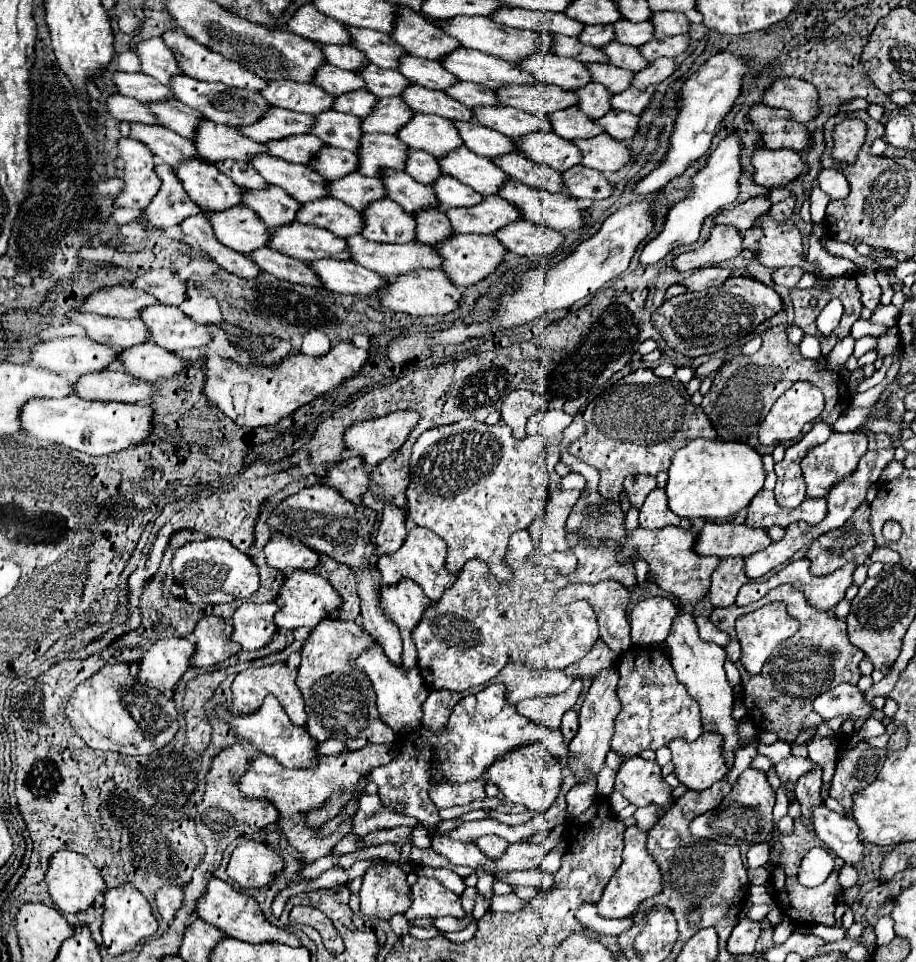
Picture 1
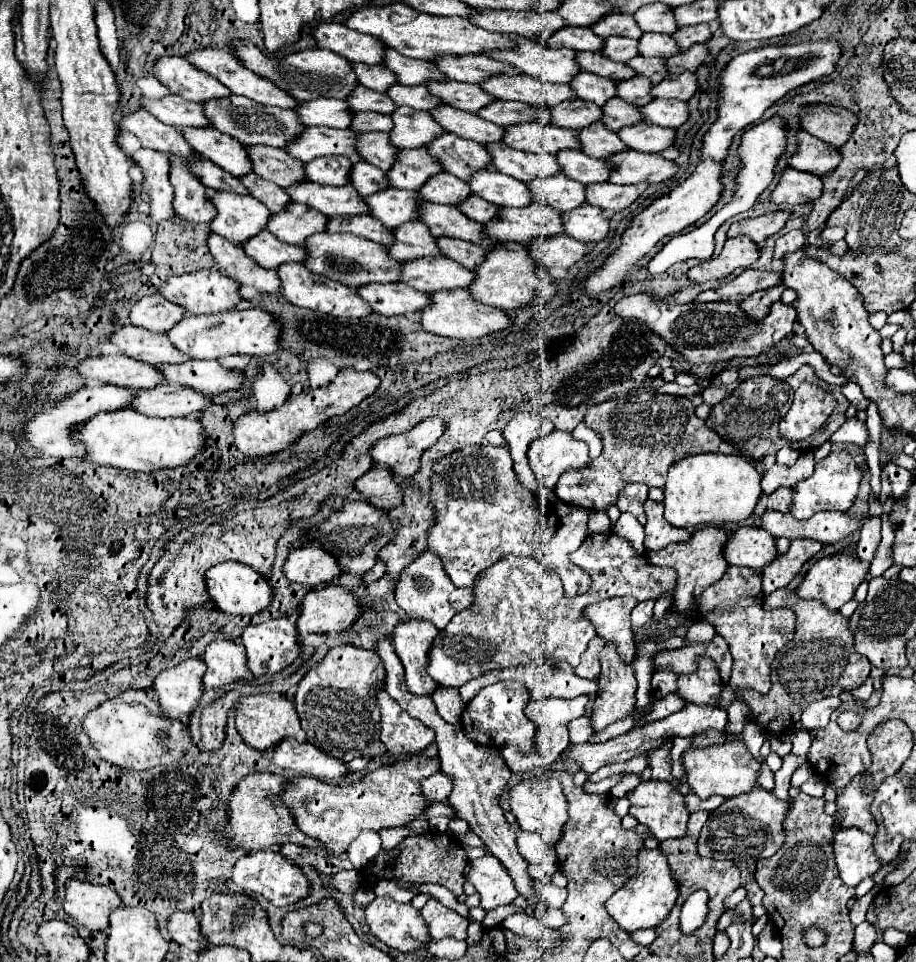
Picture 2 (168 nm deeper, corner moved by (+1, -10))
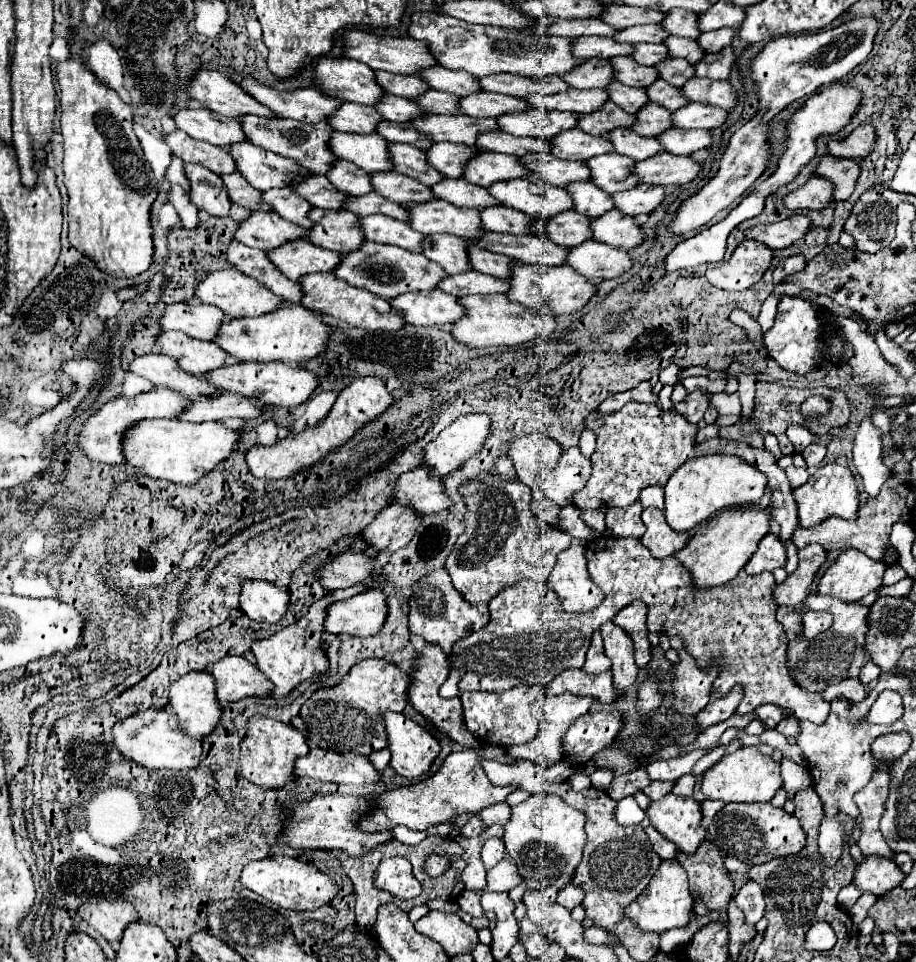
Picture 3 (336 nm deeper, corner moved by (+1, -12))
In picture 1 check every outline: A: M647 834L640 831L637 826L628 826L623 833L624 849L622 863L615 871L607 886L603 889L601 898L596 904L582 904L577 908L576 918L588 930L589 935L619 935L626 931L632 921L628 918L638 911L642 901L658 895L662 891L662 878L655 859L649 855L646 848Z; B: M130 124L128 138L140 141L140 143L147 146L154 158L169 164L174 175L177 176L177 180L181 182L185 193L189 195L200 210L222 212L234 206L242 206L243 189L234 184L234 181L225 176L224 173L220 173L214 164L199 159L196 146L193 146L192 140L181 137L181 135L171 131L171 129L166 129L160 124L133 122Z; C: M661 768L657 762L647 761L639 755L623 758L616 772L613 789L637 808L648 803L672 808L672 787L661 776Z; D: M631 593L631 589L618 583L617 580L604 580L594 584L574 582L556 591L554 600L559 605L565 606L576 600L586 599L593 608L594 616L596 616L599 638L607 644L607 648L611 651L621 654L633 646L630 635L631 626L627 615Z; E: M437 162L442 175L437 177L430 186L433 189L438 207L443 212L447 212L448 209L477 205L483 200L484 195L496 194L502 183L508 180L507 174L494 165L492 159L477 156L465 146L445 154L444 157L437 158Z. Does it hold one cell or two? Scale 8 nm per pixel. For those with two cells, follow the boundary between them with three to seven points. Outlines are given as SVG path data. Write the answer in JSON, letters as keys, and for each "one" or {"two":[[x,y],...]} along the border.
{"A":{"two":[[595,904],[596,911],[605,918],[627,918]]},"B":{"two":[[198,159],[184,159],[171,167]]},"C":"one","D":"one","E":{"two":[[442,174],[449,174],[469,184],[483,196]]}}

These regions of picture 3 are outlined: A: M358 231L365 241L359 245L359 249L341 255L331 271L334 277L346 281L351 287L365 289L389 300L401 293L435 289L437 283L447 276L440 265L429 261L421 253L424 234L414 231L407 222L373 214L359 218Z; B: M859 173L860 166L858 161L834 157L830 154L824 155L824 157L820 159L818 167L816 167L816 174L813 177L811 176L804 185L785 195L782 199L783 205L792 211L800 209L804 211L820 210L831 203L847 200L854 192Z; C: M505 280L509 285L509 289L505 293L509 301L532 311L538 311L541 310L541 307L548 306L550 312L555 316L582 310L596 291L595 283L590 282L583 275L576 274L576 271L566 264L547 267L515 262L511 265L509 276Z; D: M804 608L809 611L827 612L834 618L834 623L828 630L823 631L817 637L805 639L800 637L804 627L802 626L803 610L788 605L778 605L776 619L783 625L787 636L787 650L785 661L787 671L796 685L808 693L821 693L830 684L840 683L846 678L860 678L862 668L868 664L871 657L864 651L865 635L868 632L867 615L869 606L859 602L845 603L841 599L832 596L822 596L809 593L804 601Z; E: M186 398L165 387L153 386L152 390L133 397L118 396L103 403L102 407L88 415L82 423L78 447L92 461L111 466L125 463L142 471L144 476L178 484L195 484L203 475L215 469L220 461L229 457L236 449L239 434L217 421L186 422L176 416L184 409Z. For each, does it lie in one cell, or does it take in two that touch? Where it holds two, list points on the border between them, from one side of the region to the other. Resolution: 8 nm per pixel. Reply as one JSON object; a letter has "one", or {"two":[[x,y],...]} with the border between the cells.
{"A":{"two":[[365,240],[393,244],[413,252],[420,252]]},"B":{"two":[[815,175],[818,174],[825,177],[832,183],[832,199],[834,202]]},"C":"one","D":"one","E":{"two":[[175,417],[155,417],[134,421],[122,434],[120,447],[123,462]]}}

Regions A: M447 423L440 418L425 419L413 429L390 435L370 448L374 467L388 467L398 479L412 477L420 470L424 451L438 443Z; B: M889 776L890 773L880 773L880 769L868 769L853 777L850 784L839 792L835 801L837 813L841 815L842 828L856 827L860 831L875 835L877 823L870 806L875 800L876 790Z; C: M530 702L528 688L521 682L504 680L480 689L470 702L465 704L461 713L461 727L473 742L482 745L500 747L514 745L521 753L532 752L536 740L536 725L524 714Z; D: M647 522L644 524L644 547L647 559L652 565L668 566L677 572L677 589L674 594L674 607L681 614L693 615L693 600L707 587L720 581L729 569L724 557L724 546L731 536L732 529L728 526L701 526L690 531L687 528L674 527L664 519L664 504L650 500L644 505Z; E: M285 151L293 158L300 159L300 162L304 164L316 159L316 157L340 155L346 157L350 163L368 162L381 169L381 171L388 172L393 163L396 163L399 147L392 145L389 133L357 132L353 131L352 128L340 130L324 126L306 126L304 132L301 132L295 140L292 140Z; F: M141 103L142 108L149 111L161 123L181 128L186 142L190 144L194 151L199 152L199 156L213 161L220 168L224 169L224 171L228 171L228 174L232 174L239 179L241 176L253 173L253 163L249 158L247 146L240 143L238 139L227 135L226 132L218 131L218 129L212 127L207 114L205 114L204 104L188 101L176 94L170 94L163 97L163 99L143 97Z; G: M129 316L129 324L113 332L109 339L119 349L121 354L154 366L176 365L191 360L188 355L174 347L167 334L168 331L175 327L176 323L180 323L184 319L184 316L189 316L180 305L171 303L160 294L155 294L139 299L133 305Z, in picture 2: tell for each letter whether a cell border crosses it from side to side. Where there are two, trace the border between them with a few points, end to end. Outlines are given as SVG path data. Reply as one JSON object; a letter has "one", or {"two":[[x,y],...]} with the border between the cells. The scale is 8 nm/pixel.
{"A":"one","B":"one","C":"one","D":{"two":[[692,531],[685,541],[671,543],[659,550],[647,552]]},"E":{"two":[[359,132],[353,138],[353,141],[355,149],[363,161]]},"F":{"two":[[210,126],[183,126],[181,128]]},"G":{"two":[[129,324],[135,324],[147,330],[166,334]]}}

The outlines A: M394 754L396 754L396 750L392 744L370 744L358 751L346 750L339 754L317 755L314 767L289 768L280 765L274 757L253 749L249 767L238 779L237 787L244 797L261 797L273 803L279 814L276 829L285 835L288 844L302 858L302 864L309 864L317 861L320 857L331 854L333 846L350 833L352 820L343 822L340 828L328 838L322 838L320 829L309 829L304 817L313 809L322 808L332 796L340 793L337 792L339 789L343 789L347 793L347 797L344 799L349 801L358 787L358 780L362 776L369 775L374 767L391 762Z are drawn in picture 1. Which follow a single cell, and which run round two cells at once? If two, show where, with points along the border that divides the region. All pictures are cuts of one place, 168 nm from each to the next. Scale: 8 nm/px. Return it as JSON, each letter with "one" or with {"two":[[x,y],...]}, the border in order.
{"A":"one"}

